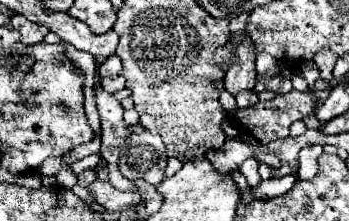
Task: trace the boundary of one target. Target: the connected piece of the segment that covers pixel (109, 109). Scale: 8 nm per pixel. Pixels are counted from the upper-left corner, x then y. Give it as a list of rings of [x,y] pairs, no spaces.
[[[100,83],[94,85],[94,99],[96,99],[98,113],[100,113],[100,123],[102,123],[102,149],[100,149],[100,155],[108,163],[110,183],[120,183],[120,189],[136,191],[134,181],[128,181],[126,177],[122,177],[122,173],[118,169],[120,145],[124,145],[132,134],[130,127],[123,120],[125,110],[122,109],[120,101],[114,99],[114,95],[108,95],[102,89]]]

